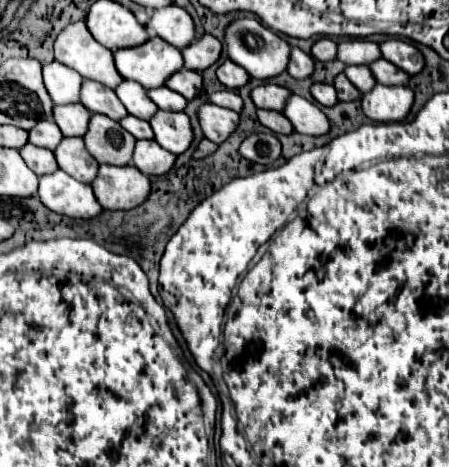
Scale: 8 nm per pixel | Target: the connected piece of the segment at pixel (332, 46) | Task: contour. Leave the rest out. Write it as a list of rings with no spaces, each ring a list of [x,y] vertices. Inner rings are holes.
[[[322,37],[312,45],[312,57],[318,61],[332,61],[336,57],[336,41]]]

